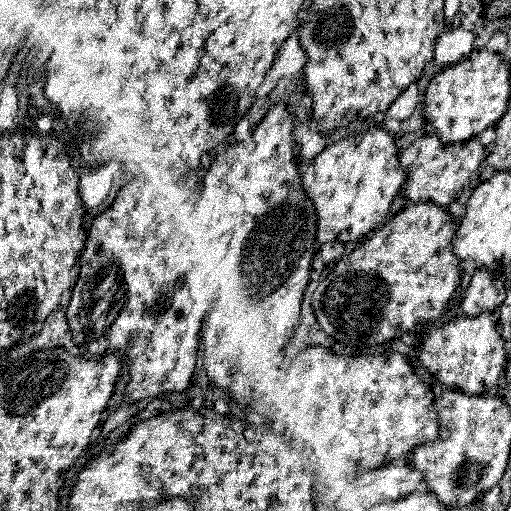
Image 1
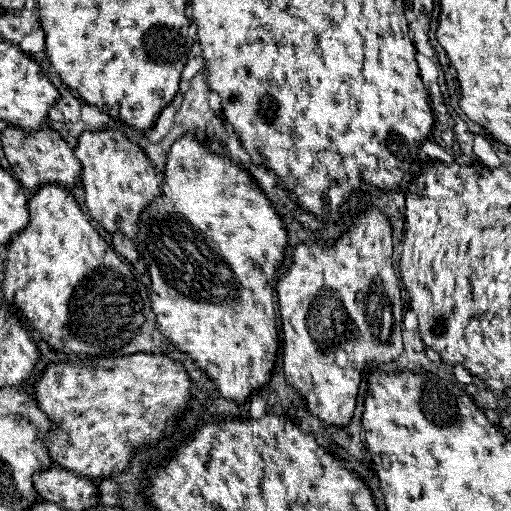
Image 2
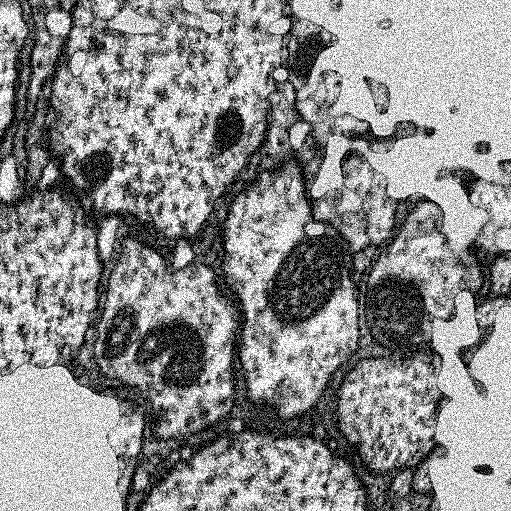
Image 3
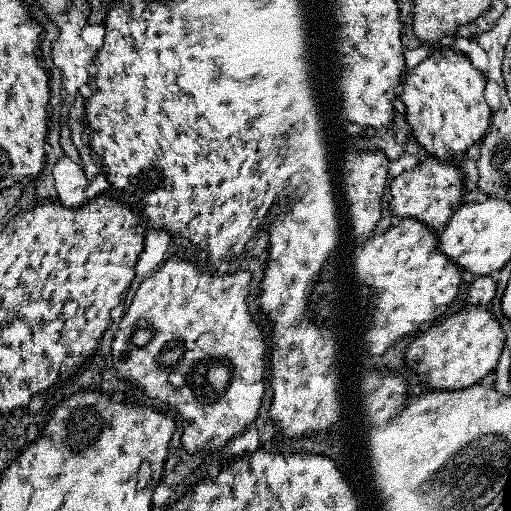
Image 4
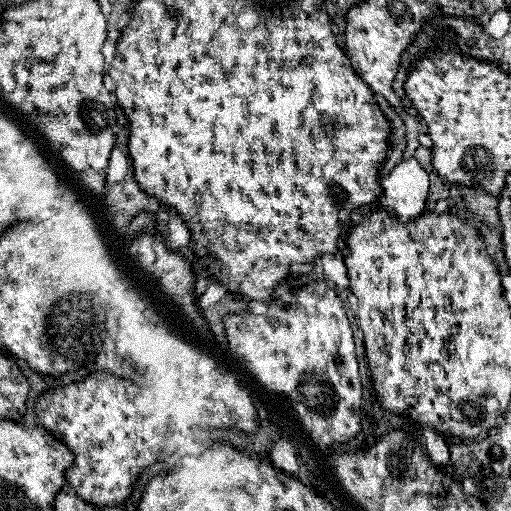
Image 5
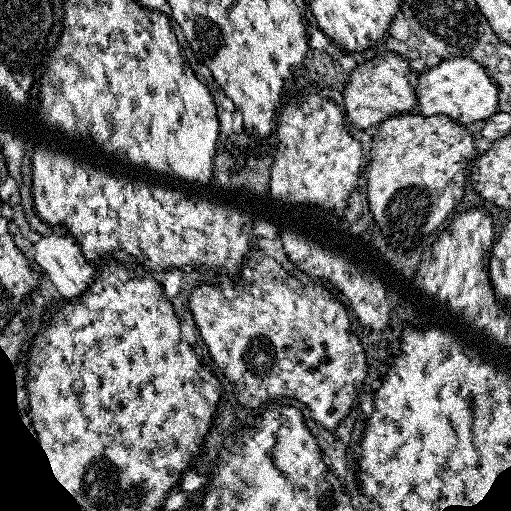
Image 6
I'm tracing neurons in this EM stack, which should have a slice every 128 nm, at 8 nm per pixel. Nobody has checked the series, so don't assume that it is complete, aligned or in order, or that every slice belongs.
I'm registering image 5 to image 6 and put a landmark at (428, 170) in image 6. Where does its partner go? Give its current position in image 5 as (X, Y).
(41, 323)

